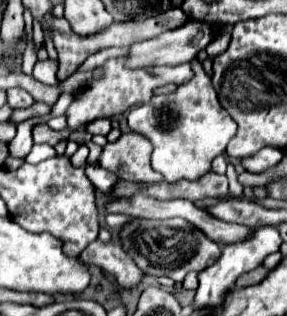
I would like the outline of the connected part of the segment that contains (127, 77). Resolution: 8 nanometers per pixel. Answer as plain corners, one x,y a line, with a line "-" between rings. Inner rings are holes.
110,58
102,64
102,76
92,80
88,86
84,86
72,100
72,104
66,110
66,124
68,130
78,130
80,126
86,126
98,118
110,118
110,116
118,116
122,112
126,112
128,108
136,106
136,104
144,104
150,102
154,88
164,86
164,84
186,84
194,72
190,68
190,64
180,64
180,66
148,66
148,68
136,68
136,70
128,70
124,66
124,58

